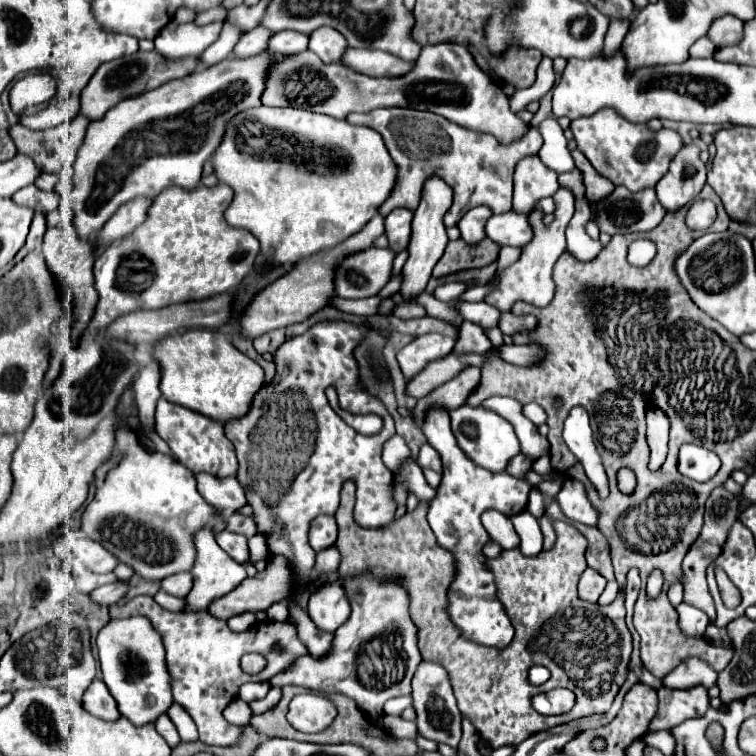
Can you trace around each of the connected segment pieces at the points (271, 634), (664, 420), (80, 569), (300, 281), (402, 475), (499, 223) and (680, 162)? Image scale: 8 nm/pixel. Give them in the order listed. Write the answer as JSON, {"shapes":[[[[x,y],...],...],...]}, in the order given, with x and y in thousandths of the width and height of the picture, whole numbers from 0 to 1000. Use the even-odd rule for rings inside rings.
{"shapes":[[[[185,787],[164,800],[146,800],[146,819],[164,819],[177,813],[190,813],[201,824],[201,829],[214,840],[220,856],[220,877],[228,890],[228,917],[230,927],[243,935],[243,940],[257,951],[265,980],[286,988],[310,988],[320,975],[320,964],[302,956],[294,948],[294,940],[304,927],[315,922],[317,906],[328,901],[354,901],[365,890],[373,890],[392,869],[405,866],[407,861],[397,851],[392,840],[386,840],[386,827],[381,821],[341,821],[325,835],[310,837],[302,832],[296,819],[280,816],[275,808],[243,808],[228,811],[214,806],[201,790]],[[325,864],[347,864],[354,872],[349,888],[339,896],[325,893],[317,885],[317,872]]],[[[870,538],[857,541],[854,581],[860,591],[860,610],[857,610],[860,620],[870,620],[878,612],[878,604],[884,599],[884,567],[886,567],[886,560],[881,546],[876,546],[876,541]]],[[[98,747],[98,769],[108,784],[122,784],[127,776],[153,769],[153,761],[151,758],[130,761],[130,758],[122,758],[119,753],[114,753],[111,747]]],[[[497,282],[479,306],[468,308],[466,313],[460,313],[455,321],[444,324],[437,332],[423,332],[413,340],[407,340],[405,345],[397,345],[389,351],[389,356],[384,361],[378,361],[376,366],[365,369],[360,377],[354,377],[349,385],[344,385],[336,398],[328,403],[328,409],[323,411],[317,430],[320,430],[320,443],[336,448],[344,446],[360,435],[368,433],[381,433],[386,427],[399,427],[405,425],[410,417],[415,417],[418,411],[429,409],[437,403],[437,396],[444,393],[442,385],[442,364],[444,364],[444,351],[476,332],[484,332],[492,327],[495,316],[503,313],[508,308],[508,287],[503,282]]],[[[540,610],[532,615],[529,626],[521,628],[521,657],[524,657],[524,665],[537,665],[537,655],[540,649],[550,652],[550,657],[556,660],[574,660],[577,655],[577,647],[571,647],[563,634],[561,634],[561,626],[558,620],[550,615],[550,610]]],[[[677,279],[664,284],[651,284],[643,295],[643,313],[661,327],[696,324],[704,316],[698,284],[685,284]]],[[[902,192],[902,197],[892,205],[889,216],[886,216],[886,226],[870,239],[868,245],[868,255],[873,261],[873,269],[884,276],[899,276],[907,269],[918,266],[923,261],[923,255],[929,253],[934,242],[934,216],[926,210],[926,197],[921,192]]]]}

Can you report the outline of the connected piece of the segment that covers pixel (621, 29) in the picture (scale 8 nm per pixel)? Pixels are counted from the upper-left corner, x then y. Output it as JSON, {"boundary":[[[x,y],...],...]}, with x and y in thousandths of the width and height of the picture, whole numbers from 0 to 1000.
{"boundary":[[[810,25],[802,52],[799,52],[799,73],[810,73],[812,67],[817,67],[817,62],[823,60],[828,44],[833,38],[833,25]]]}

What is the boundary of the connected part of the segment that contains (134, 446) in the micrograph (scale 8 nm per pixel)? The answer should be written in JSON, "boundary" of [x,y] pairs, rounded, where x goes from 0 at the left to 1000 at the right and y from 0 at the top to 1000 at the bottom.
{"boundary":[[[153,567],[151,599],[161,599],[164,604],[153,620],[143,623],[135,639],[135,652],[127,652],[119,668],[114,671],[108,681],[108,702],[140,726],[148,726],[148,731],[153,731],[153,737],[159,737],[161,745],[172,747],[190,766],[214,769],[222,761],[251,755],[259,742],[259,724],[254,721],[259,702],[278,697],[283,705],[291,705],[299,700],[299,684],[288,673],[275,668],[259,649],[254,623],[243,620],[243,615],[230,610],[225,602],[190,594],[185,589],[183,575],[175,567]]]}

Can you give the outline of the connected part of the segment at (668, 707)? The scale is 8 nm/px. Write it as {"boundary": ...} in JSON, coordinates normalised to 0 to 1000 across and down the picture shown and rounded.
{"boundary":[[[929,906],[913,911],[870,911],[870,940],[860,954],[857,967],[886,967],[907,951],[929,948],[939,938],[937,911]]]}

